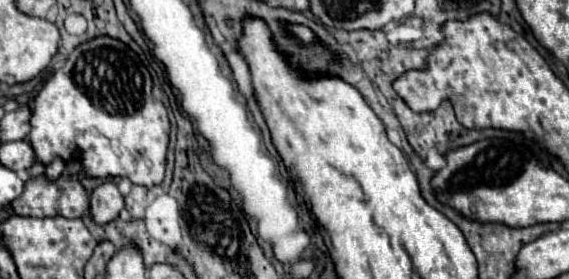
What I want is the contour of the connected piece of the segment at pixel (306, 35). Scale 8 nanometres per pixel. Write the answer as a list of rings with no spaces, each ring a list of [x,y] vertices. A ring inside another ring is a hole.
[[[288,26],[288,30],[294,32],[294,34],[298,34],[298,38],[300,38],[306,46],[310,46],[312,42],[316,42],[316,34],[314,34],[310,28],[306,28],[306,26]]]

